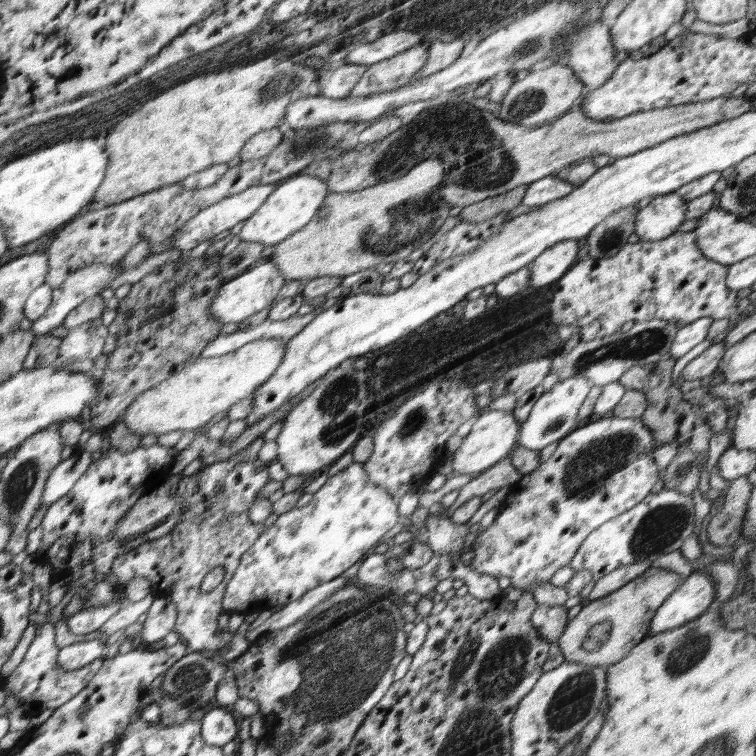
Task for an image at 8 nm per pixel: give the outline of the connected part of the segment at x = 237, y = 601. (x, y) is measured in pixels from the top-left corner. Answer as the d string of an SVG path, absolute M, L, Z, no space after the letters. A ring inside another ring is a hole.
M353 462L342 472L328 478L325 484L313 493L308 504L288 510L289 512L282 514L275 524L263 532L254 546L243 555L238 570L227 584L226 594L223 596L223 610L244 616L261 613L268 608L294 602L322 583L330 583L332 578L338 578L340 572L356 564L390 528L396 526L399 512L396 506L398 502L390 498L386 488L372 484L364 464Z

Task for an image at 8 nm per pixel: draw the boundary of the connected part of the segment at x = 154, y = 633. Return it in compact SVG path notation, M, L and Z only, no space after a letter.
M169 596L155 598L146 611L141 633L135 641L156 642L174 631L174 622L178 618L178 606Z

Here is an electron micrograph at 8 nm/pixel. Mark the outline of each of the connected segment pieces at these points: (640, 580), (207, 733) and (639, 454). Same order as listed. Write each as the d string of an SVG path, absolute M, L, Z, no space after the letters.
M651 566L622 588L583 606L558 638L564 660L600 668L610 668L612 664L618 664L636 644L648 636L656 611L664 606L667 598L682 583L680 574Z
M213 705L206 709L201 720L203 740L211 746L222 747L224 744L238 739L236 720L223 706Z
M620 417L601 418L593 422L586 423L579 426L574 432L567 434L562 440L559 441L556 451L548 458L547 461L539 464L531 473L523 475L520 481L509 485L509 492L501 502L499 506L499 514L494 523L486 529L481 529L476 540L472 544L472 550L474 551L474 558L472 563L468 567L472 567L474 571L480 573L486 573L494 575L496 578L501 576L510 577L510 585L516 588L520 588L522 592L532 592L534 585L538 583L550 582L550 578L554 576L554 573L560 568L570 564L570 560L576 554L578 548L582 544L582 541L586 539L588 534L592 532L598 526L604 524L608 520L627 512L638 502L644 500L646 496L652 492L654 484L659 479L658 466L652 456L654 449L659 444L655 441L654 434L650 431L650 428L643 423L642 418L625 419Z

